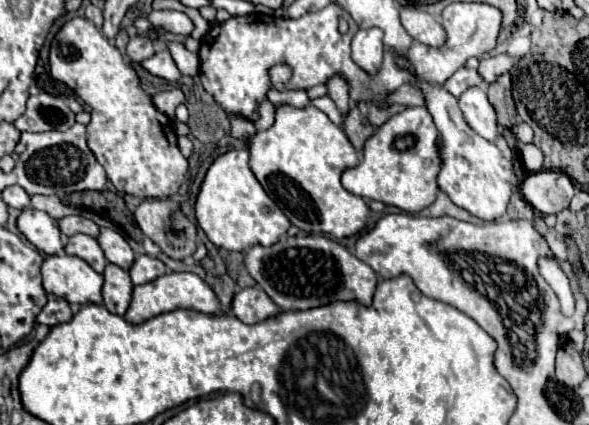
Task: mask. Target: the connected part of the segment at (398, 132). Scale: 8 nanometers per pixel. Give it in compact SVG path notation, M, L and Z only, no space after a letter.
M426 106L406 108L404 112L392 116L384 126L378 128L378 132L372 138L366 140L360 164L344 172L342 184L348 192L362 196L366 200L380 200L384 204L398 206L406 212L420 212L422 208L430 206L438 194L438 184L436 184L436 176L440 172L440 144L438 142L440 142L440 132L428 108Z

